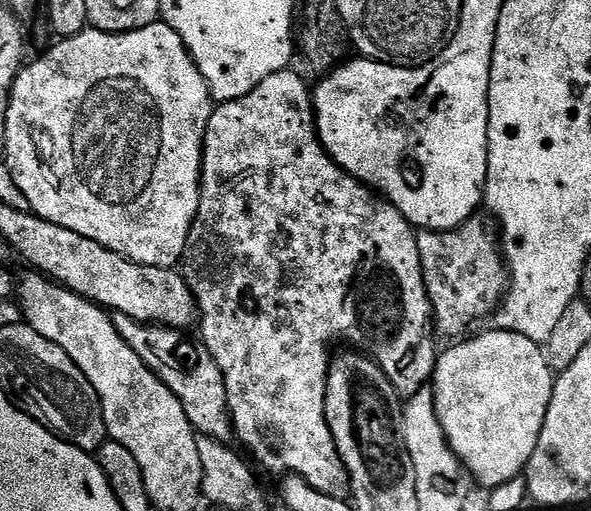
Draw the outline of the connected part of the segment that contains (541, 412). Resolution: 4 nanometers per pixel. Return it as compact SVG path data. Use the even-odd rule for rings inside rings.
M490 331L472 340L460 339L444 352L442 349L435 362L433 377L435 412L439 415L449 446L463 463L470 479L484 484L487 490L509 482L526 469L543 429L556 381L547 362L547 353L540 345L516 332Z

